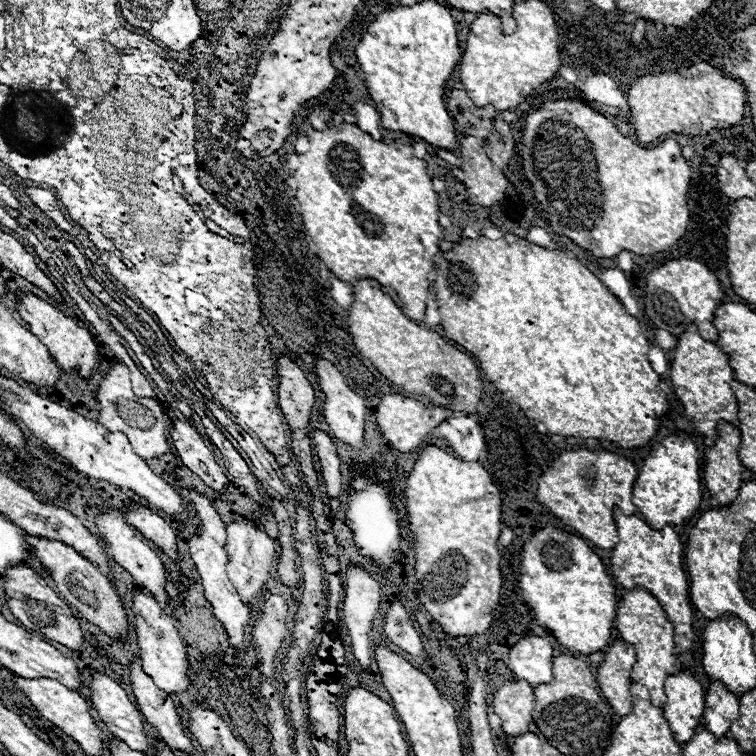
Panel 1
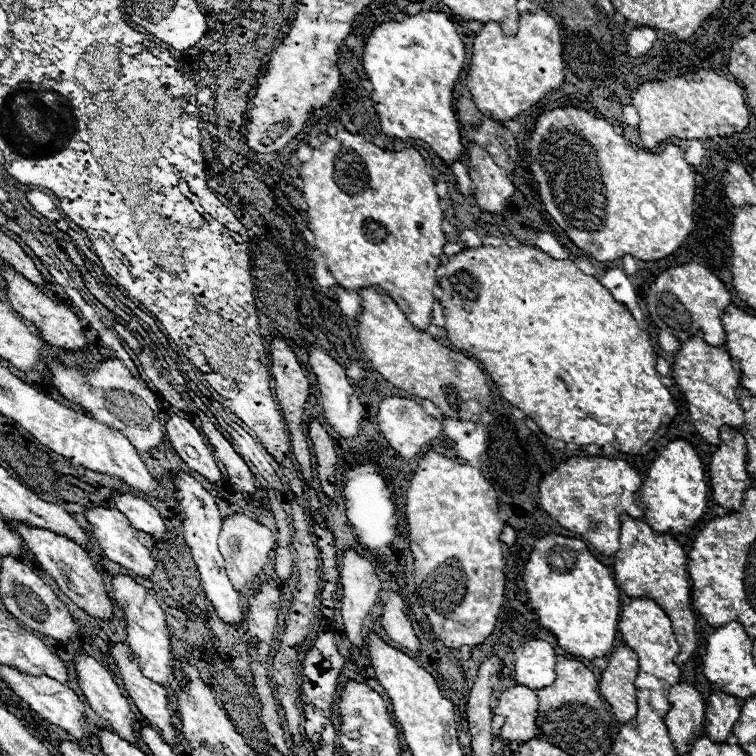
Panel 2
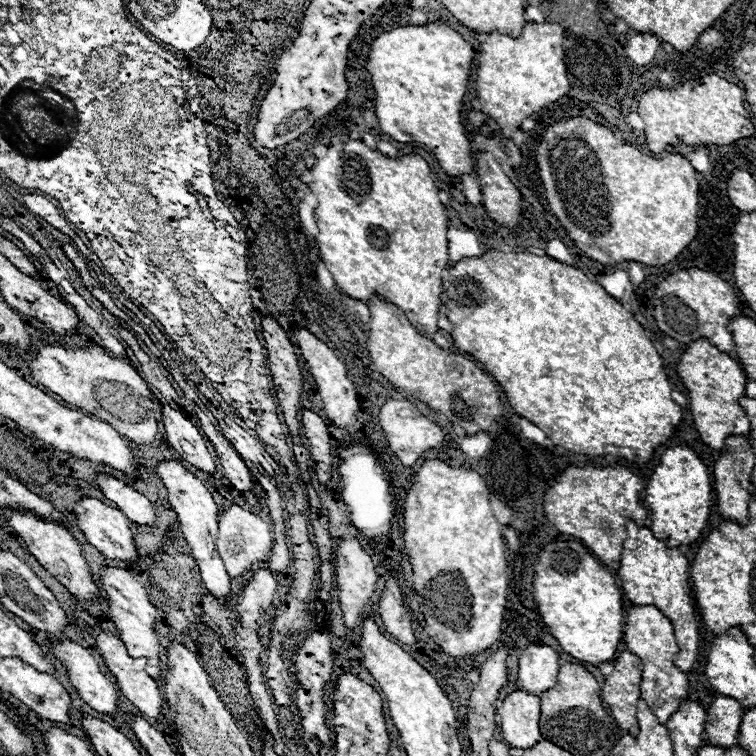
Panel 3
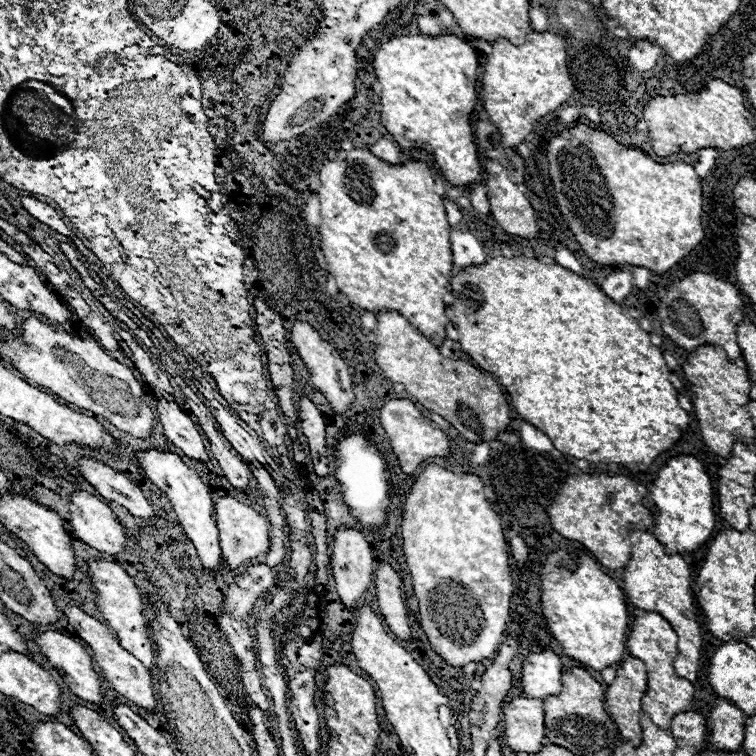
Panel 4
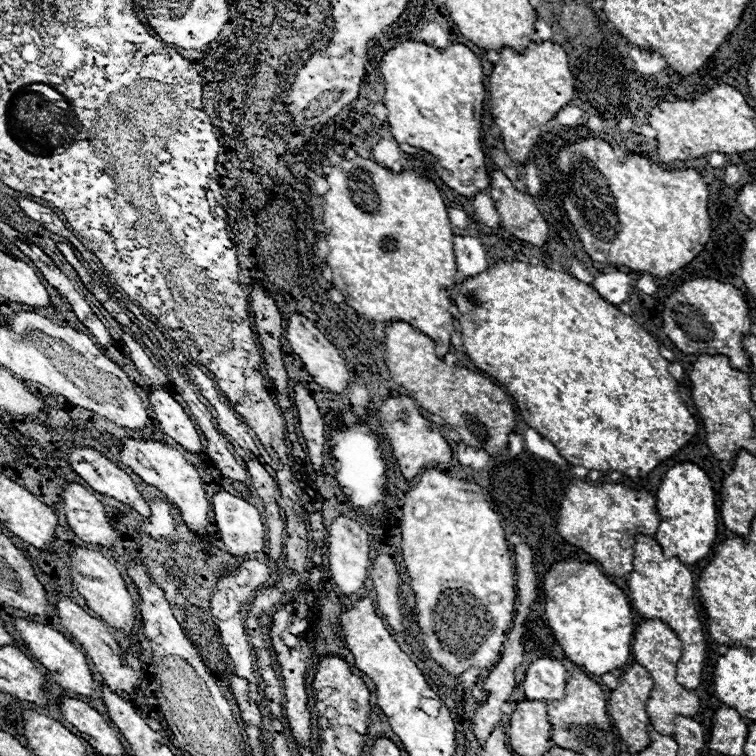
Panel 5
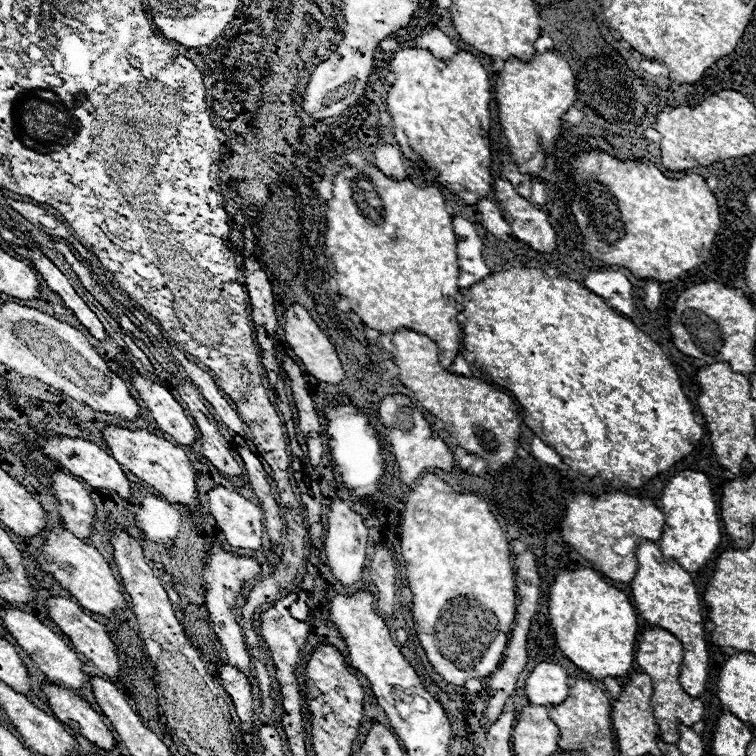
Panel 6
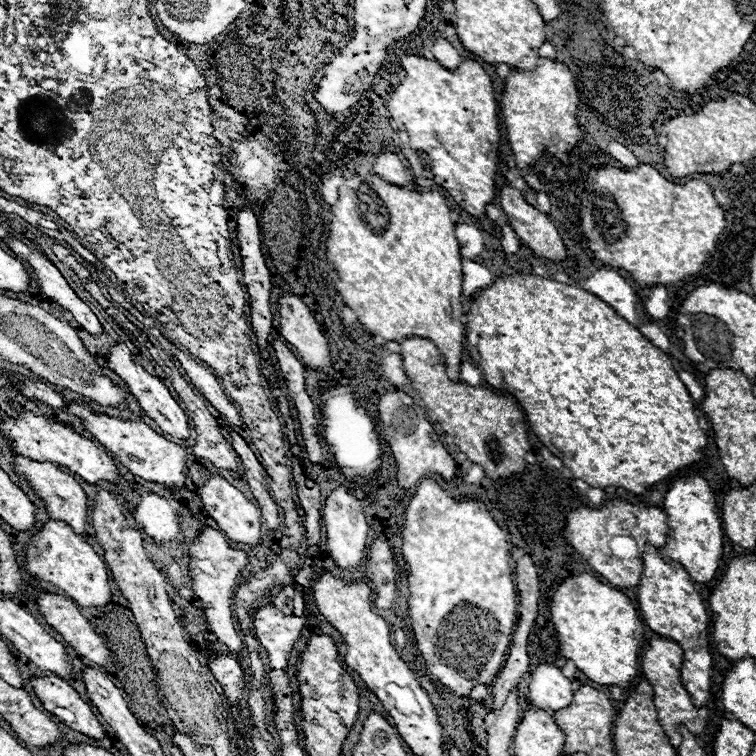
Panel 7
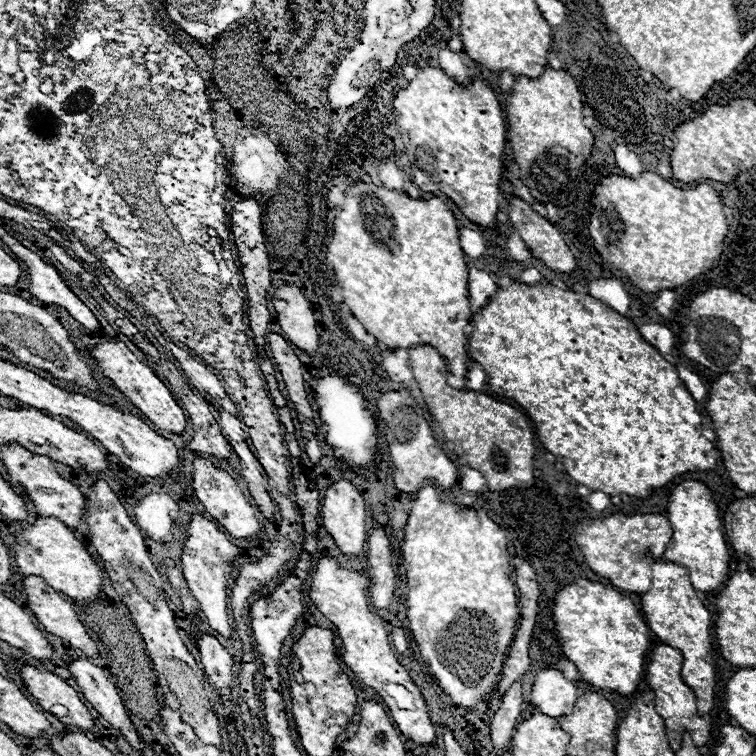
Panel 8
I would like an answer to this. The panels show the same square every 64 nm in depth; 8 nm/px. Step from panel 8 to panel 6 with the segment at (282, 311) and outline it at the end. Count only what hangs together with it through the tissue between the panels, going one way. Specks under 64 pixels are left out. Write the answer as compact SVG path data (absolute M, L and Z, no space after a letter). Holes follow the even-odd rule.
M294 302L294 304L284 308L284 326L282 326L282 330L284 330L284 342L302 360L308 374L312 374L320 382L328 382L328 384L338 384L344 378L344 370L342 370L342 364L340 364L338 356L336 356L334 346L324 336L324 332L318 328L318 324L310 318L310 314L308 314L308 310L304 306Z

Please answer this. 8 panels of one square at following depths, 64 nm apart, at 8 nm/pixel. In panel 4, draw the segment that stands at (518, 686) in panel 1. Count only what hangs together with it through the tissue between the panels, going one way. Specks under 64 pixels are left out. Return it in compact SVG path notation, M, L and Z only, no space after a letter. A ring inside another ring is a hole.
M514 698L512 702L506 704L504 708L504 742L514 750L514 752L540 752L540 748L544 744L548 744L548 740L544 738L544 708L542 708L542 700L540 698Z

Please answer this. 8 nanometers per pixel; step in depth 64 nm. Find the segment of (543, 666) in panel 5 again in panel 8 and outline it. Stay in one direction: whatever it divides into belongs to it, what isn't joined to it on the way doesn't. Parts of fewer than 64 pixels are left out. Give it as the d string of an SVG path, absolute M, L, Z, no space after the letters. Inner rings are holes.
M540 670L532 688L532 704L550 718L560 718L572 714L580 690L576 684L566 680L558 670Z

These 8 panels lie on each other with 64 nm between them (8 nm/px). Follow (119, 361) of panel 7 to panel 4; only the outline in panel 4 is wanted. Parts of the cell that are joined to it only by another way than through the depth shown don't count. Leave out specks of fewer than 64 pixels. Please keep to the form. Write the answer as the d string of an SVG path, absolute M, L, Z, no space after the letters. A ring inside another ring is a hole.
M162 396L156 398L156 412L160 418L160 424L164 426L164 436L178 446L188 458L210 462L206 446L202 442L202 436L190 416L186 416L180 406L174 400L166 400Z

